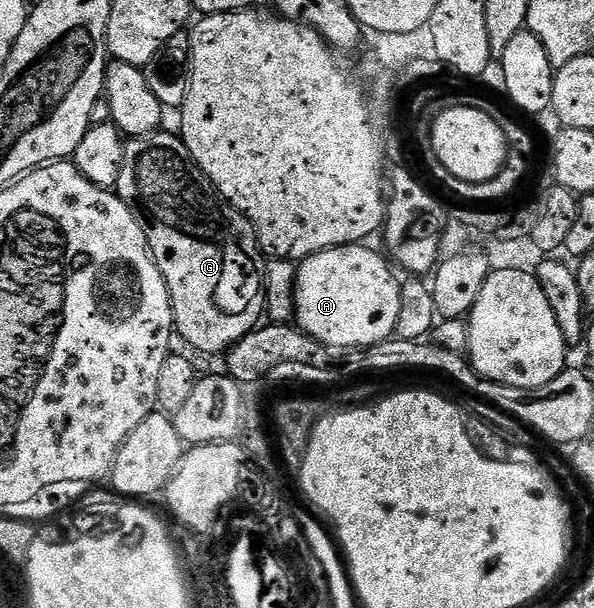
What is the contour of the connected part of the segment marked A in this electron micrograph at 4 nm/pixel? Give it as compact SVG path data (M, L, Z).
M365 244L332 246L329 250L300 259L293 283L293 312L296 325L304 334L335 348L364 348L394 337L402 283L393 275L394 267L387 261L386 255L376 254L367 247Z

